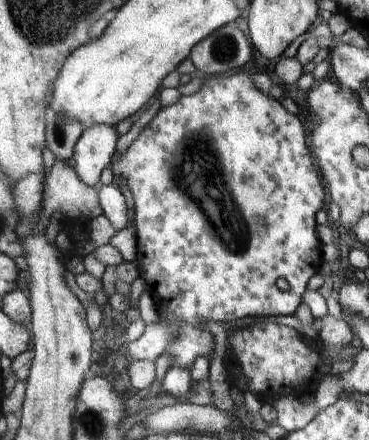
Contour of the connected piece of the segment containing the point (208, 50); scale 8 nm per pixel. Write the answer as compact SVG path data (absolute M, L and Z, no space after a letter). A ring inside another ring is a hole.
M237 22L227 23L213 31L189 55L195 69L207 75L219 75L241 69L253 55L251 41L237 27Z

